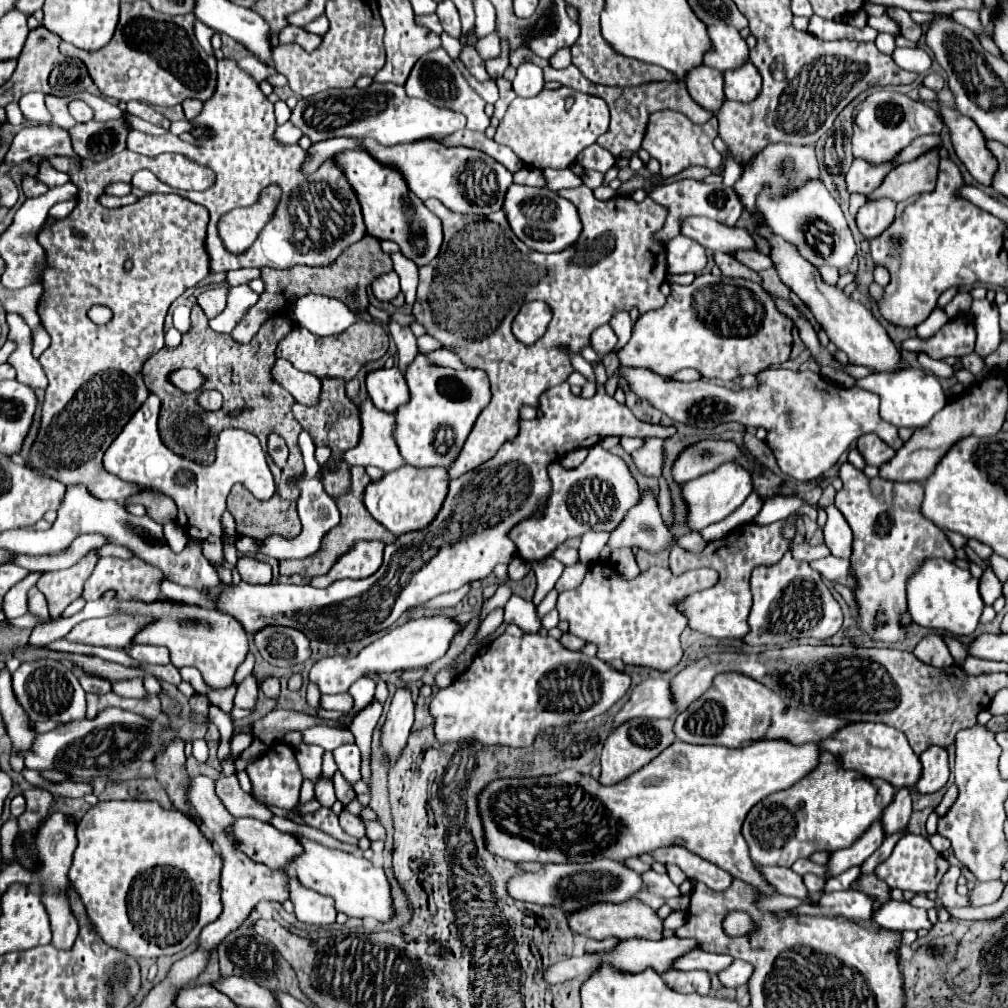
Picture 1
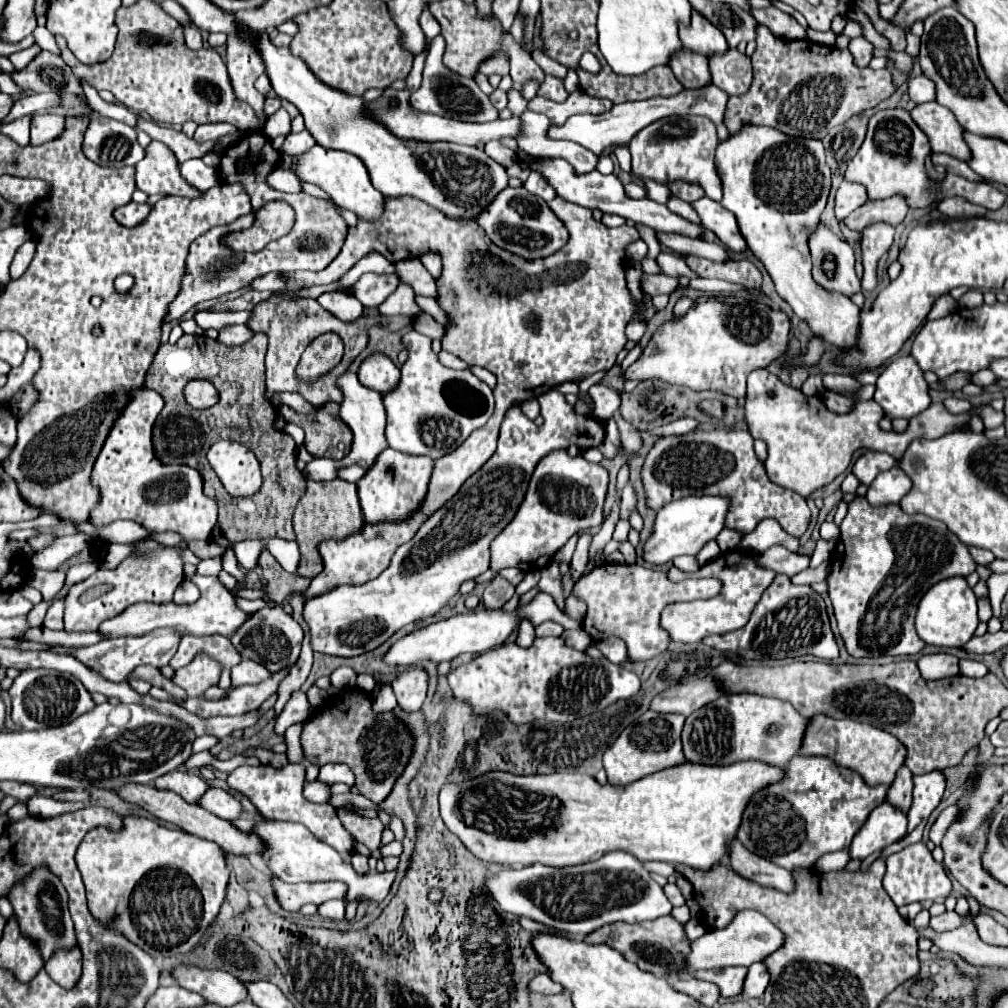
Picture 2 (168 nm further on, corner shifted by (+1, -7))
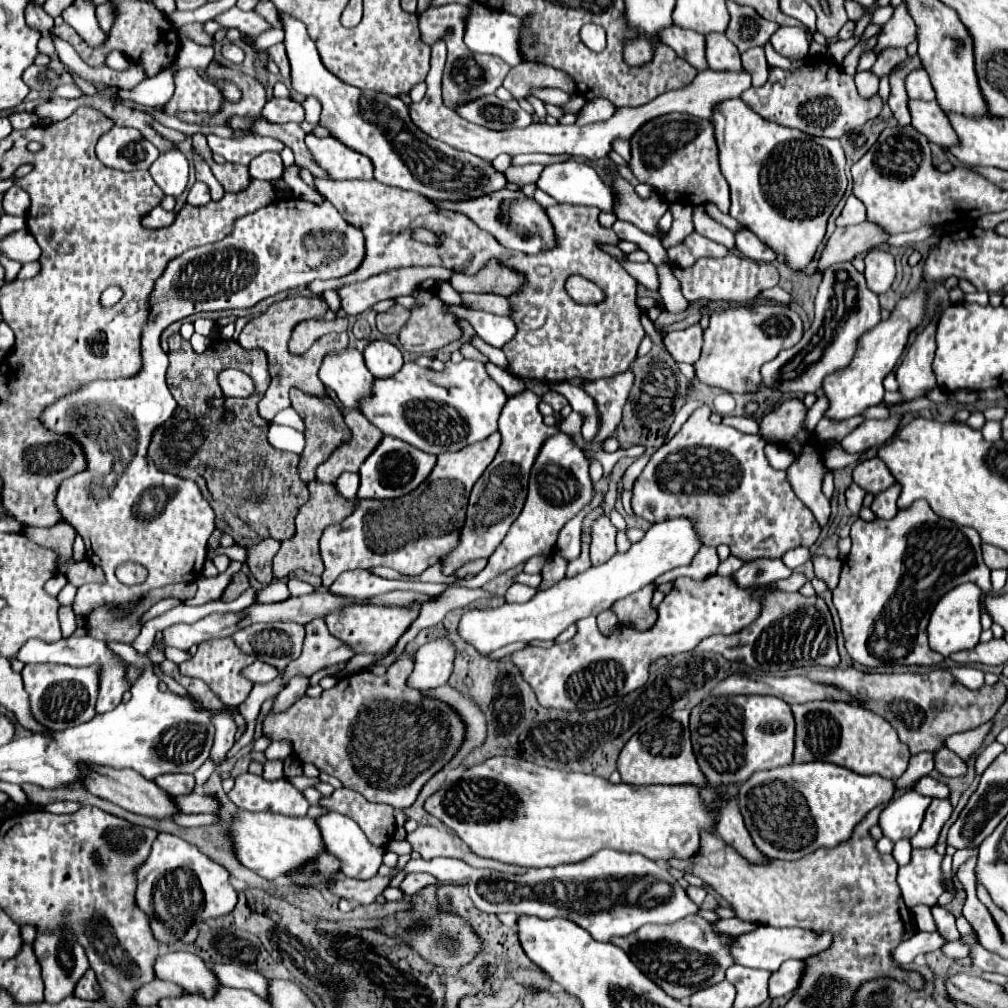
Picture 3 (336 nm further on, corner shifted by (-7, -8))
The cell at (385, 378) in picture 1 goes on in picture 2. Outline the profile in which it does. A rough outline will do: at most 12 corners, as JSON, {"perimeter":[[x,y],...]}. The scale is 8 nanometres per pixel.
{"perimeter":[[377,353],[361,363],[357,377],[385,395],[399,385],[401,371]]}

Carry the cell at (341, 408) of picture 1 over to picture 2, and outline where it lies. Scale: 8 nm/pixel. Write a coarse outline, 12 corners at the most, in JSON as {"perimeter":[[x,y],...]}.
{"perimeter":[[339,403],[313,415],[279,407],[285,421],[305,431],[313,457],[341,459],[353,433],[339,417]]}

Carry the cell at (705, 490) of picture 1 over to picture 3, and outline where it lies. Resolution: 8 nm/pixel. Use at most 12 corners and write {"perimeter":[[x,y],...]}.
{"perimeter":[[687,518],[653,524],[605,564],[525,604],[467,610],[479,652],[555,640],[579,618],[689,564]]}

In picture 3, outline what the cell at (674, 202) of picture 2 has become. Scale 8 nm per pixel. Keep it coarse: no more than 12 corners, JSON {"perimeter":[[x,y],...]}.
{"perimeter":[[693,208],[695,232],[721,242],[735,254],[735,234],[705,214]]}

